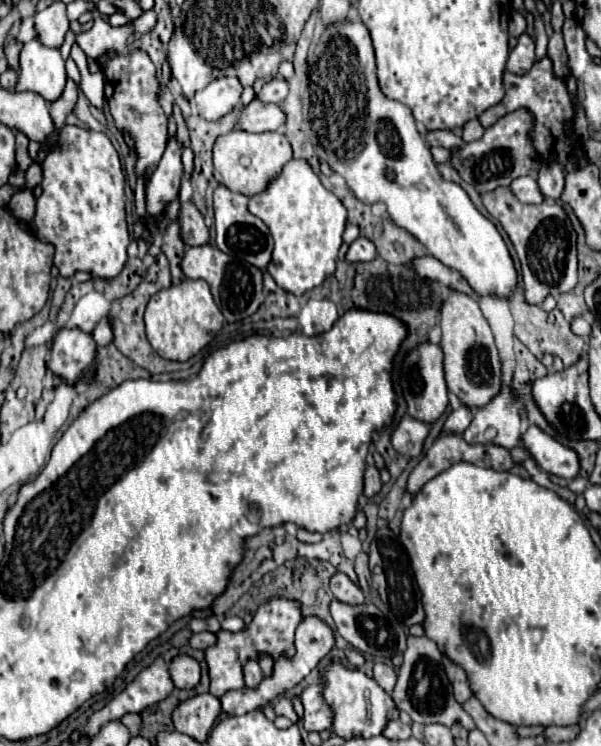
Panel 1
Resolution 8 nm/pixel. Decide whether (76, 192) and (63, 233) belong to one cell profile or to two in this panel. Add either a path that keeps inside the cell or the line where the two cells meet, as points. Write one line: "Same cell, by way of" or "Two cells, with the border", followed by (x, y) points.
Same cell, by way of (67, 204), (67, 216), (71, 234)

